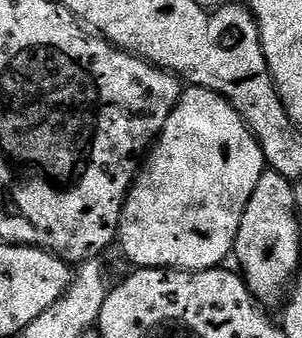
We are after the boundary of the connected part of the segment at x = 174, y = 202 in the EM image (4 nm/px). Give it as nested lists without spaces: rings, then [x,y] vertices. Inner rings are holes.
[[[203,86],[183,89],[182,97],[174,106],[168,124],[164,124],[141,163],[139,172],[126,194],[126,203],[118,225],[117,245],[122,245],[126,258],[138,268],[152,270],[212,270],[234,253],[234,241],[240,220],[246,211],[260,176],[268,167],[260,144],[252,136],[244,120],[216,92]]]

